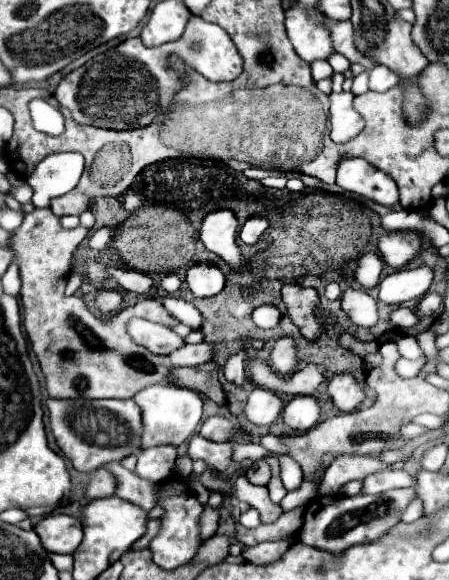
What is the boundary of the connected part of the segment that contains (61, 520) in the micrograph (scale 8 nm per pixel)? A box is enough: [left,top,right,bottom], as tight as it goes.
[34,513,82,553]

